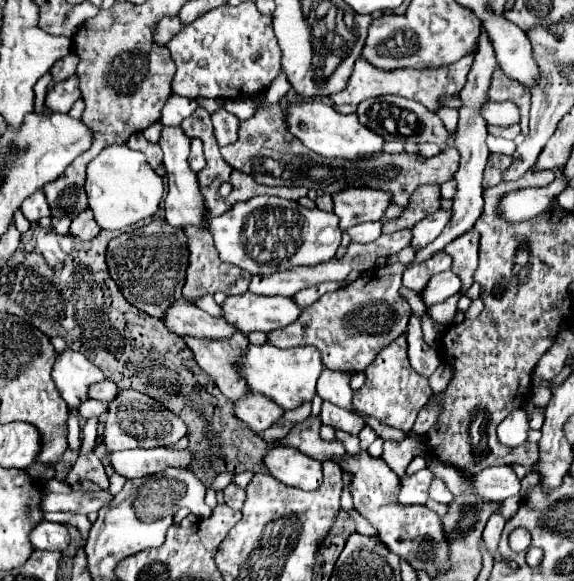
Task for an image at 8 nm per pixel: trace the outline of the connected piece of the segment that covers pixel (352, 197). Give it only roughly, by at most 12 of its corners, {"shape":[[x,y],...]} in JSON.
{"shape":[[376,187],[332,195],[340,229],[384,219],[392,197]]}

